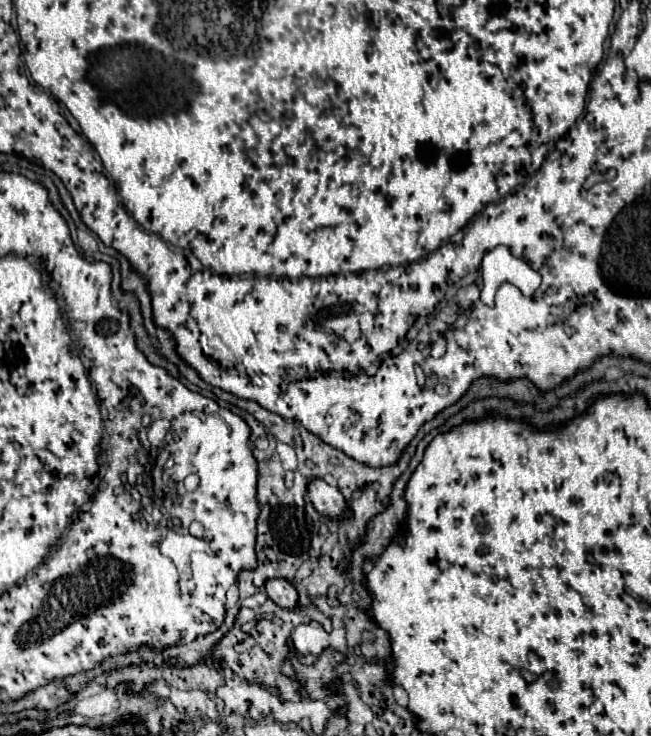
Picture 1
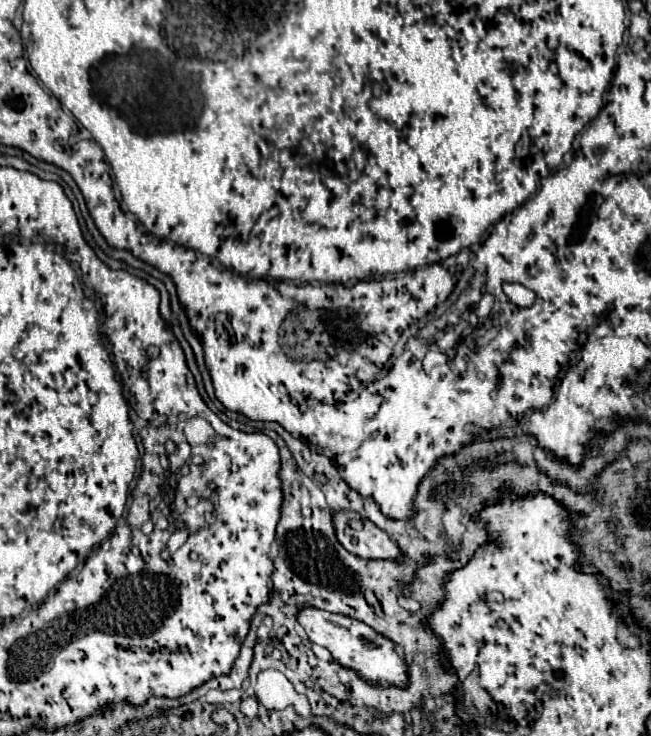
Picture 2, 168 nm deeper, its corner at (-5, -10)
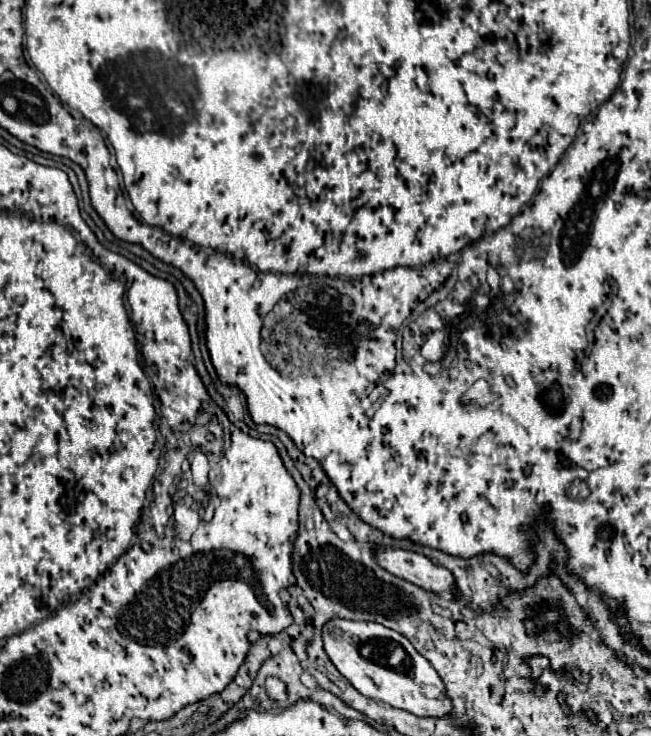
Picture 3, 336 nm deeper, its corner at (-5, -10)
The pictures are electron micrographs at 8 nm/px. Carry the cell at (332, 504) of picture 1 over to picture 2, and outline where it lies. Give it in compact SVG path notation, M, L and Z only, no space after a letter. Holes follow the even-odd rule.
M355 511L335 513L333 527L343 547L357 557L387 561L401 561L403 557L399 545L385 531L381 531Z

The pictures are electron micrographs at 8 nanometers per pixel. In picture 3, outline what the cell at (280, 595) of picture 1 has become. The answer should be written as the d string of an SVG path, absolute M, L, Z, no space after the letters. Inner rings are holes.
M331 619L323 625L321 637L331 663L361 695L415 715L441 717L451 711L451 701L445 697L445 687L437 671L397 631L371 621Z

